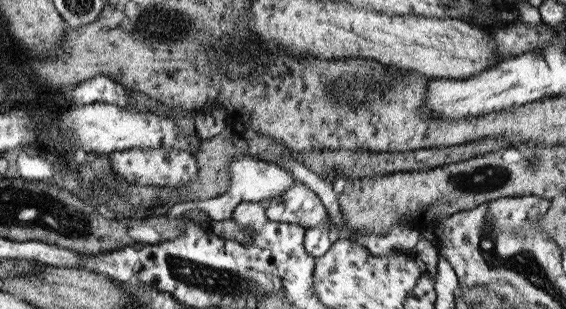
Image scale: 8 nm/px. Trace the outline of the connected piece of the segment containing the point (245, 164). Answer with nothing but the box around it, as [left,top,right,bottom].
[165,156,299,221]

